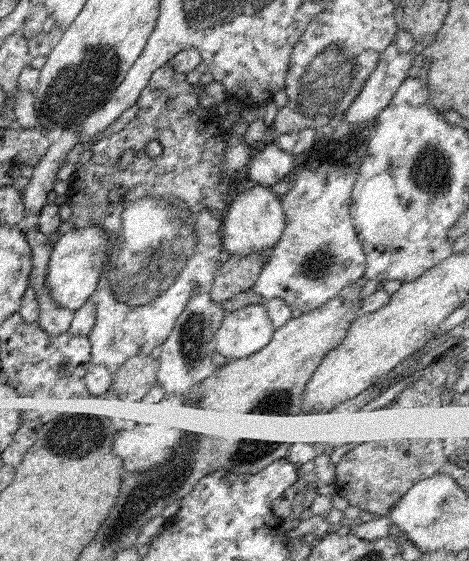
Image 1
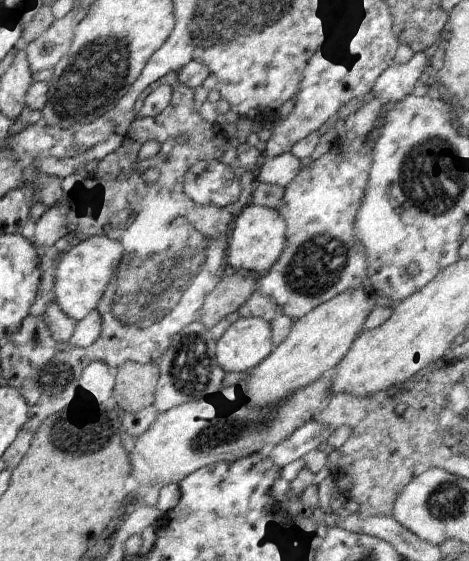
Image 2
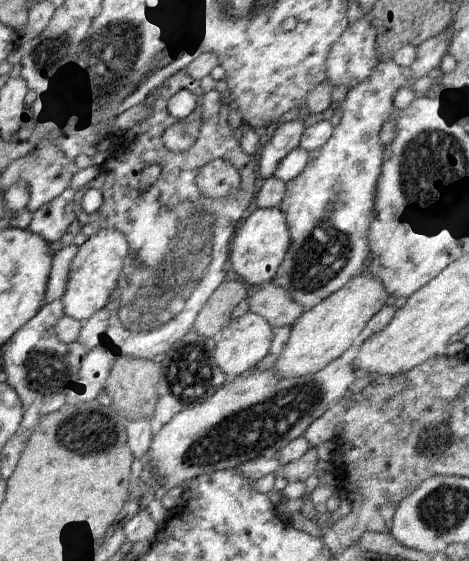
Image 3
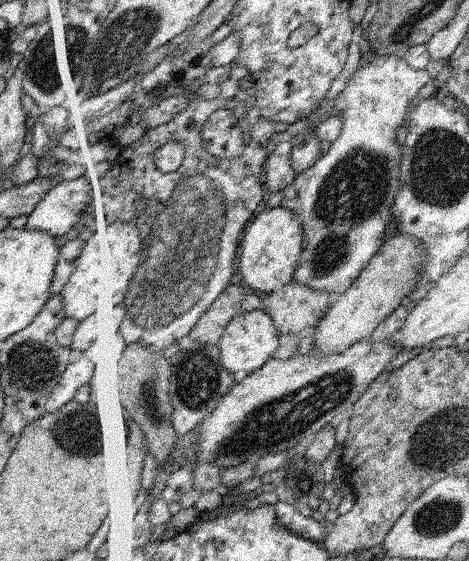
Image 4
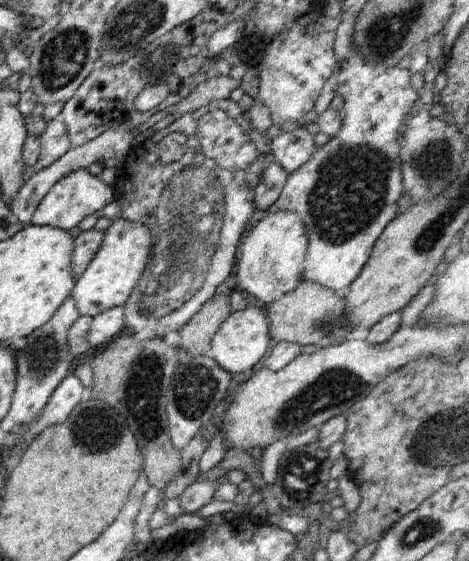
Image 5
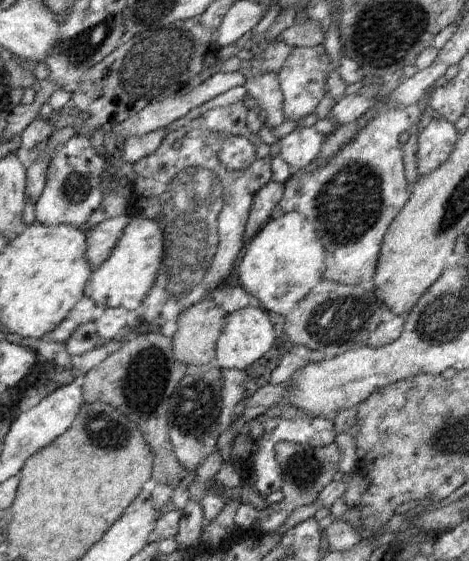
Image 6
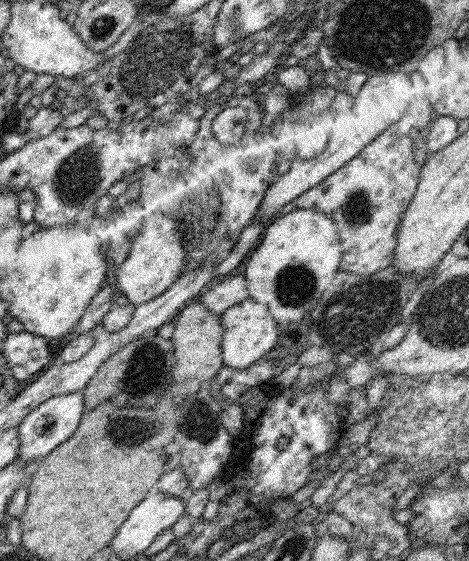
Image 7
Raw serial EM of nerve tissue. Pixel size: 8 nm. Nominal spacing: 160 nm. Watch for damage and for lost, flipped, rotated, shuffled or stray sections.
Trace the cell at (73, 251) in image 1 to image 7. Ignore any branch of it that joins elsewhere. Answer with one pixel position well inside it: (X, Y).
(159, 256)

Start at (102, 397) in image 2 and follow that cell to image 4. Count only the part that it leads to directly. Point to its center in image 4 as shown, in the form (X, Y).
(78, 374)

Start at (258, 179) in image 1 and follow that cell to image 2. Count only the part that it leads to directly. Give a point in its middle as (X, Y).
(282, 171)

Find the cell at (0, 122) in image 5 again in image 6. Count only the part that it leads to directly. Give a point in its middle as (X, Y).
(8, 195)

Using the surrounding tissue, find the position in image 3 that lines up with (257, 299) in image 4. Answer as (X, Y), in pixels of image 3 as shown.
(250, 300)

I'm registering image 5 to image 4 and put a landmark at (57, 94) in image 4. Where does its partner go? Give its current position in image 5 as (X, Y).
(60, 94)

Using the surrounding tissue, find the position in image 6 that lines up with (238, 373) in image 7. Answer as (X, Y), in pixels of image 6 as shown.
(234, 374)

